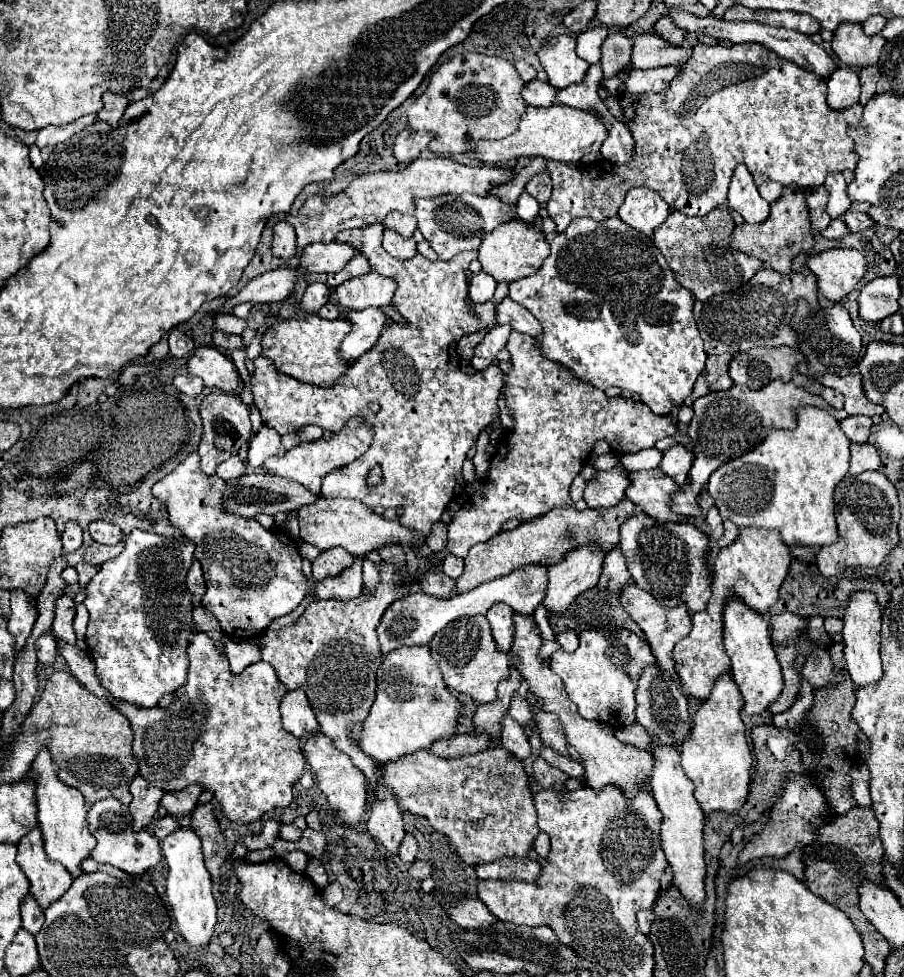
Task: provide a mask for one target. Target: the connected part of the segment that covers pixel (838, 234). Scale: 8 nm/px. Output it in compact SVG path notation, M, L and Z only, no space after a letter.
M833 219L831 225L823 231L823 237L827 237L827 239L841 239L841 237L845 237L847 233L849 233L849 229L847 229L847 225L843 223L843 219Z

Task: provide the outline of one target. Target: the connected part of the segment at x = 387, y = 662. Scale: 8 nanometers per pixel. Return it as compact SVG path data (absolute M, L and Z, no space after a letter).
M429 647L397 649L379 665L377 697L363 723L363 737L359 745L373 759L393 763L405 755L431 747L435 741L457 735L459 709L461 701L445 687L439 663L431 657Z

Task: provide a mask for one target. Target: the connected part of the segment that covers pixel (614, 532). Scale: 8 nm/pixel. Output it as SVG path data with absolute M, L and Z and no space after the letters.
M623 499L619 505L615 507L609 507L609 509L585 509L585 511L577 511L575 507L553 507L549 513L541 515L541 517L535 517L527 523L521 523L517 525L515 529L511 531L501 531L497 535L493 535L489 541L485 543L477 543L475 547L469 549L469 555L465 557L465 571L463 575L457 579L457 591L453 591L453 595L457 593L465 593L465 591L471 591L475 587L479 587L481 583L487 583L487 581L493 581L493 579L499 579L499 577L505 577L525 565L545 565L545 567L551 567L551 565L557 565L561 563L561 559L565 559L565 555L577 547L583 547L583 545L599 545L599 549L603 553L609 553L613 547L617 547L619 543L619 527L635 515L635 505L629 503L629 499Z

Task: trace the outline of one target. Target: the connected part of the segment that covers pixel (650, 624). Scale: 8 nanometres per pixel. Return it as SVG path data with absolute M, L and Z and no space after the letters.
M635 583L629 585L629 587L623 587L621 593L623 593L623 595L621 595L621 603L623 603L623 607L627 609L627 613L631 615L631 619L643 629L643 633L645 633L645 637L647 637L651 649L653 649L653 655L655 655L655 659L657 659L657 667L659 667L663 673L669 673L671 679L675 681L675 685L681 687L681 685L679 685L677 671L675 671L673 647L675 647L675 643L677 643L679 639L687 637L689 631L691 631L691 613L687 611L687 605L685 605L685 603L679 603L677 607L663 607L663 605L659 605L659 601L657 601L653 595L649 595L647 591L639 589Z

